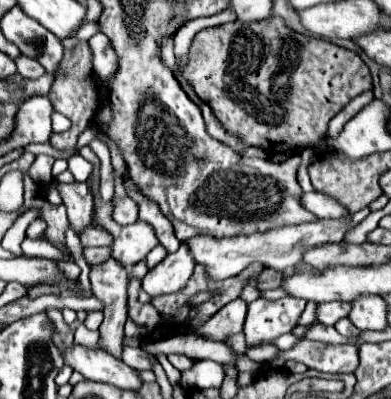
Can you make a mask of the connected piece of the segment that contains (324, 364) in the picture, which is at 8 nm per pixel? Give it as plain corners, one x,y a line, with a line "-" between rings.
300,340
292,350
282,352
282,358
274,360
274,368
282,368
286,360
304,362
308,368
326,374
340,374
340,372
354,372
358,368
358,346
342,344
332,346
324,342

